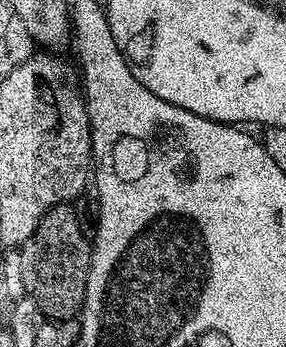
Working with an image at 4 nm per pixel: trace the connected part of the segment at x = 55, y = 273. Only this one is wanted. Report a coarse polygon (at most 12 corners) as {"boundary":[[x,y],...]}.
{"boundary":[[55,204],[19,249],[37,309],[84,306],[92,244],[75,207]]}

